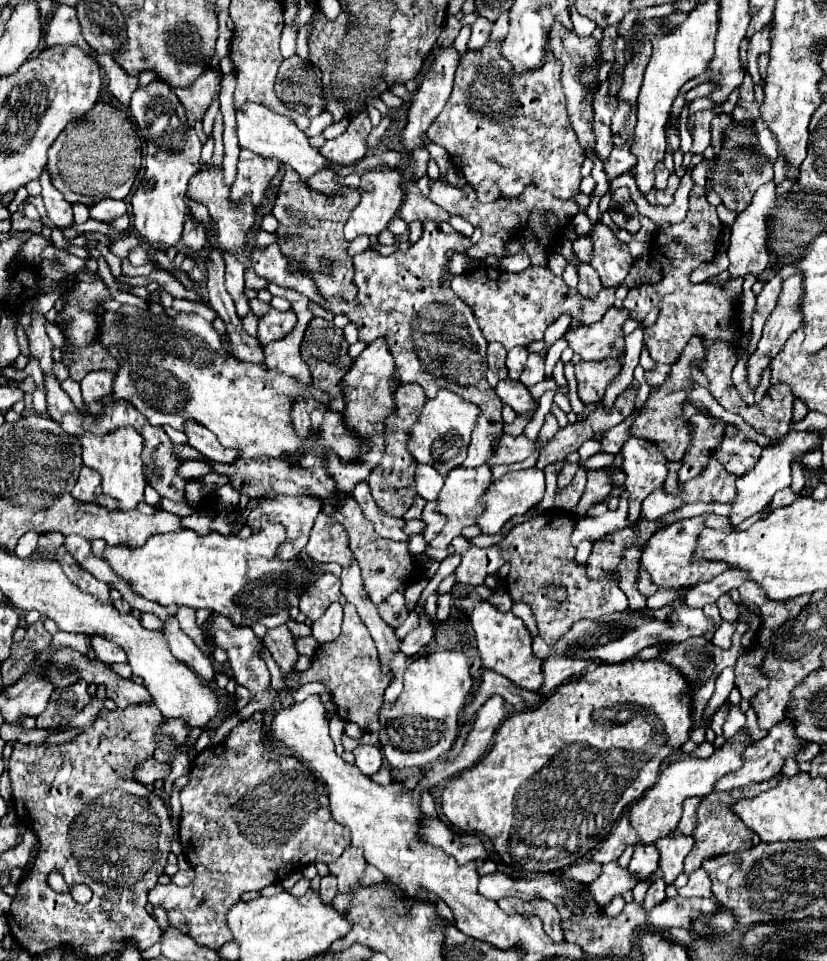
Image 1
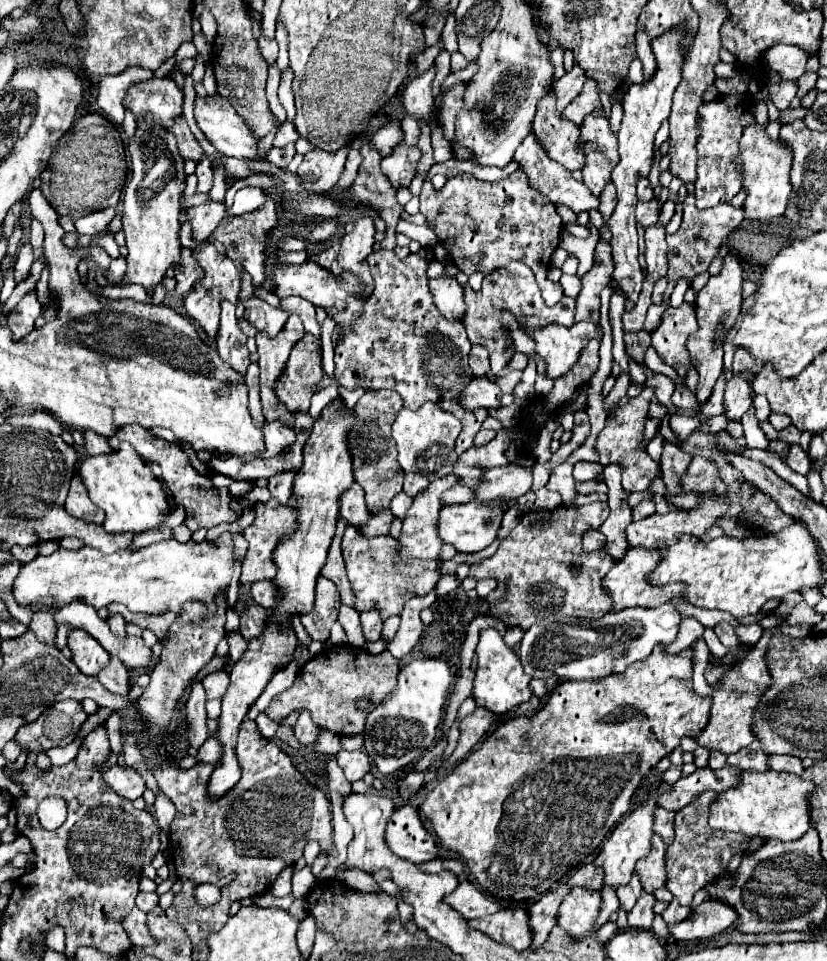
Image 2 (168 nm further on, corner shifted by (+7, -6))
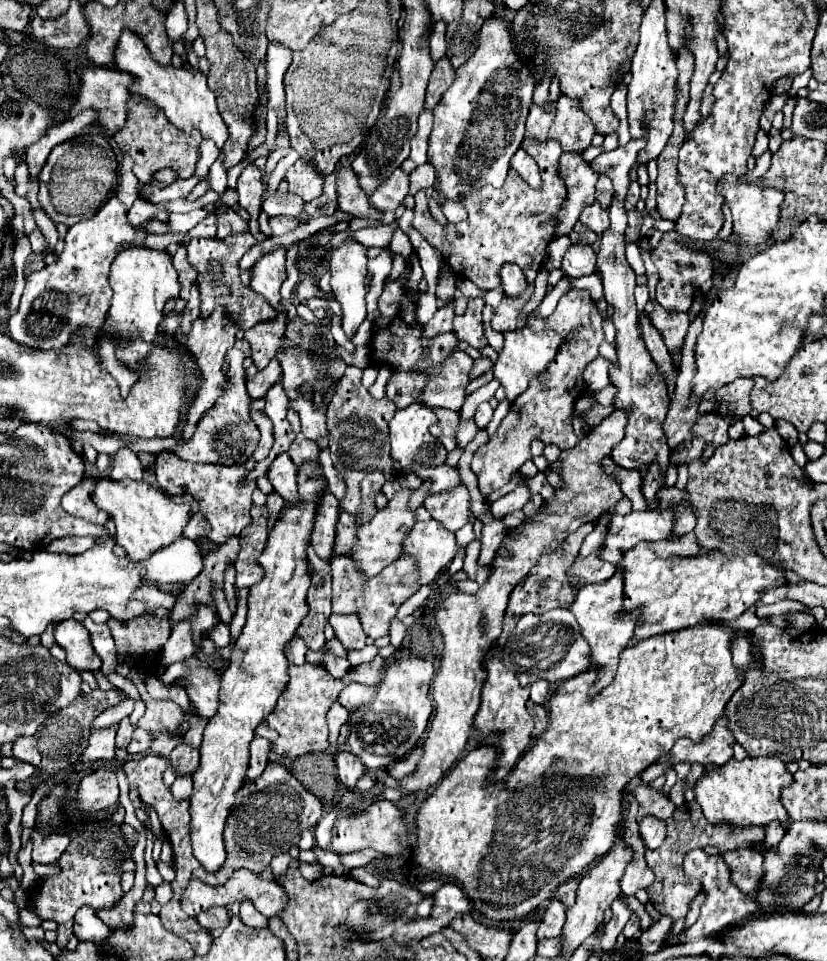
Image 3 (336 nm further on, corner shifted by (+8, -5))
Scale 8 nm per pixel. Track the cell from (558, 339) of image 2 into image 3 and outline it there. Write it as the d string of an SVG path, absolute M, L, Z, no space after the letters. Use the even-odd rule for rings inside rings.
M529 328L525 330L513 330L513 332L503 332L503 350L497 354L497 362L493 366L493 378L499 380L499 384L505 390L505 396L509 402L513 402L529 384L531 378L539 376L541 372L545 372L545 366L553 360L553 356L557 354L559 346L563 344L563 338L553 332L553 330L545 330L545 332L533 332Z

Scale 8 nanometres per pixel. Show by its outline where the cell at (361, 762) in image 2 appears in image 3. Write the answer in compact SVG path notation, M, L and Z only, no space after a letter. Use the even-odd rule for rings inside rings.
M339 752L337 758L335 758L335 762L337 762L337 774L339 774L341 784L345 788L353 790L355 784L357 784L357 780L365 774L363 762L357 756L353 756L351 752Z

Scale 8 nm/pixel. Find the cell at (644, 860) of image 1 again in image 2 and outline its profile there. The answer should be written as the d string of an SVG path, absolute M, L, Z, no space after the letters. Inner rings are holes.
M634 873L632 879L630 879L630 883L626 883L626 887L620 887L616 893L618 893L620 905L622 905L626 911L630 911L630 909L636 905L640 893L642 893L642 883L640 883L640 879L638 879L638 873Z

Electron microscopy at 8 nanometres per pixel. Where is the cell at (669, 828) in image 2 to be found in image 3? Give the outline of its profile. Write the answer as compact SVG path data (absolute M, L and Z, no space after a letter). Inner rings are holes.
M643 818L639 822L641 840L645 842L645 848L657 848L665 840L665 822L657 818Z

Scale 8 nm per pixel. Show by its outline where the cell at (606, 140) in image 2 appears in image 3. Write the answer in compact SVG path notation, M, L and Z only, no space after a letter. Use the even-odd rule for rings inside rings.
M563 154L561 156L561 178L567 184L567 202L555 214L555 238L569 236L581 210L595 202L595 182L597 172L581 160L581 154Z

